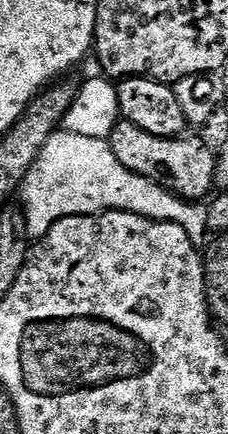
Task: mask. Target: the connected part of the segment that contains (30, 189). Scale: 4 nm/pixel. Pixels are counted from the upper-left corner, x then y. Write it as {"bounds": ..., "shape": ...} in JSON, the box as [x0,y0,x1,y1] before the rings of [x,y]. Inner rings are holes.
{"bounds":[20,128,208,244],"shape":[[[63,128],[54,131],[40,156],[36,156],[20,187],[21,198],[26,232],[34,240],[45,238],[60,220],[107,210],[127,210],[129,214],[139,214],[153,222],[171,222],[184,228],[195,244],[205,243],[208,238],[208,210],[202,204],[177,198],[155,182],[147,182],[144,176],[128,172],[128,168],[116,160],[109,141],[78,136]]]}

